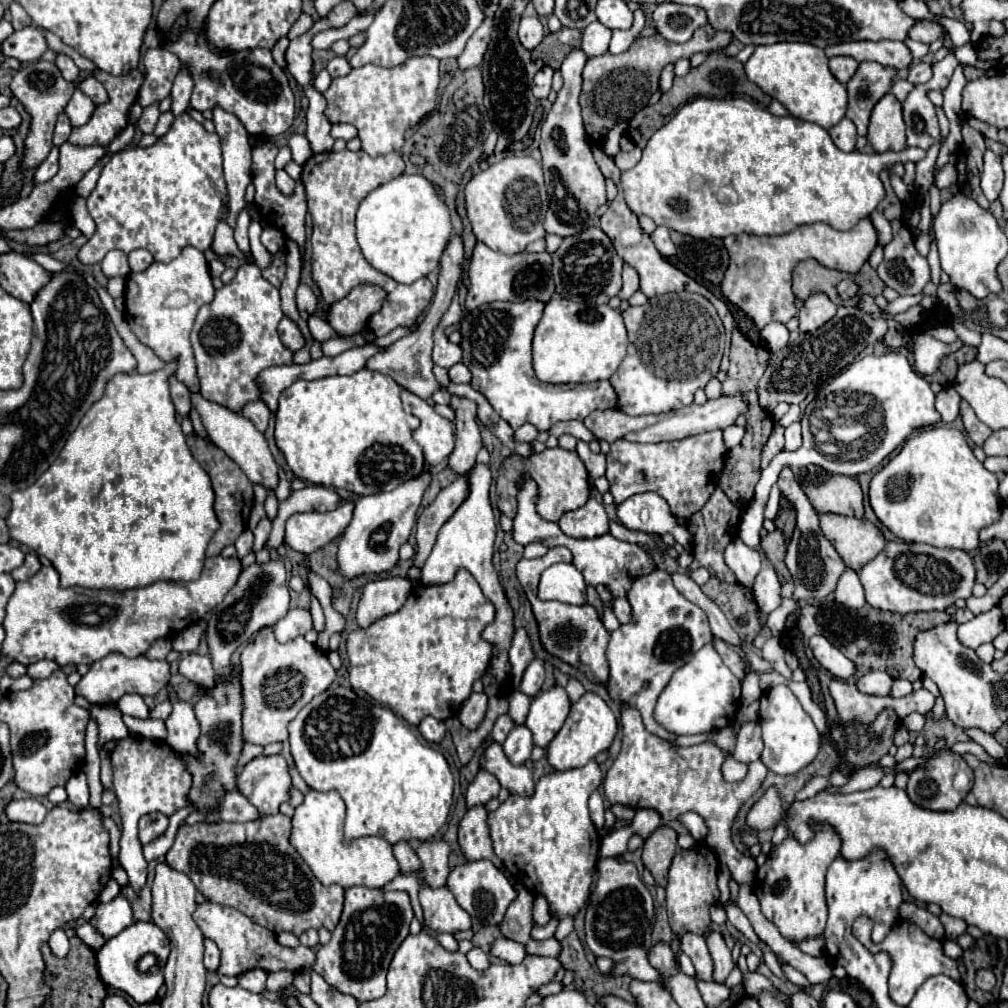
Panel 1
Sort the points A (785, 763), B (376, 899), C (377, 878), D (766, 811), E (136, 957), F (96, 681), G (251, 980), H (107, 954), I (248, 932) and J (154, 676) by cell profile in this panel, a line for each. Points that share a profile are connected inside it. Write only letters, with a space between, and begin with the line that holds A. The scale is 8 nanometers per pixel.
A
B
C
D
E H
F J
G
I

